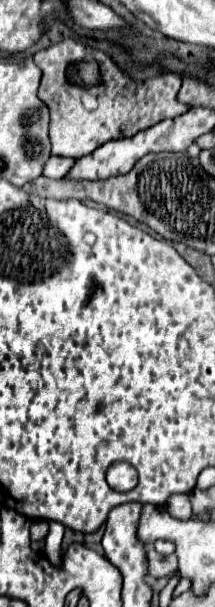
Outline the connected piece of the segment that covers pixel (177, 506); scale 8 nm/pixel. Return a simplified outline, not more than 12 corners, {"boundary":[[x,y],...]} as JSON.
{"boundary":[[174,495],[166,511],[176,519],[190,519],[190,499]]}

